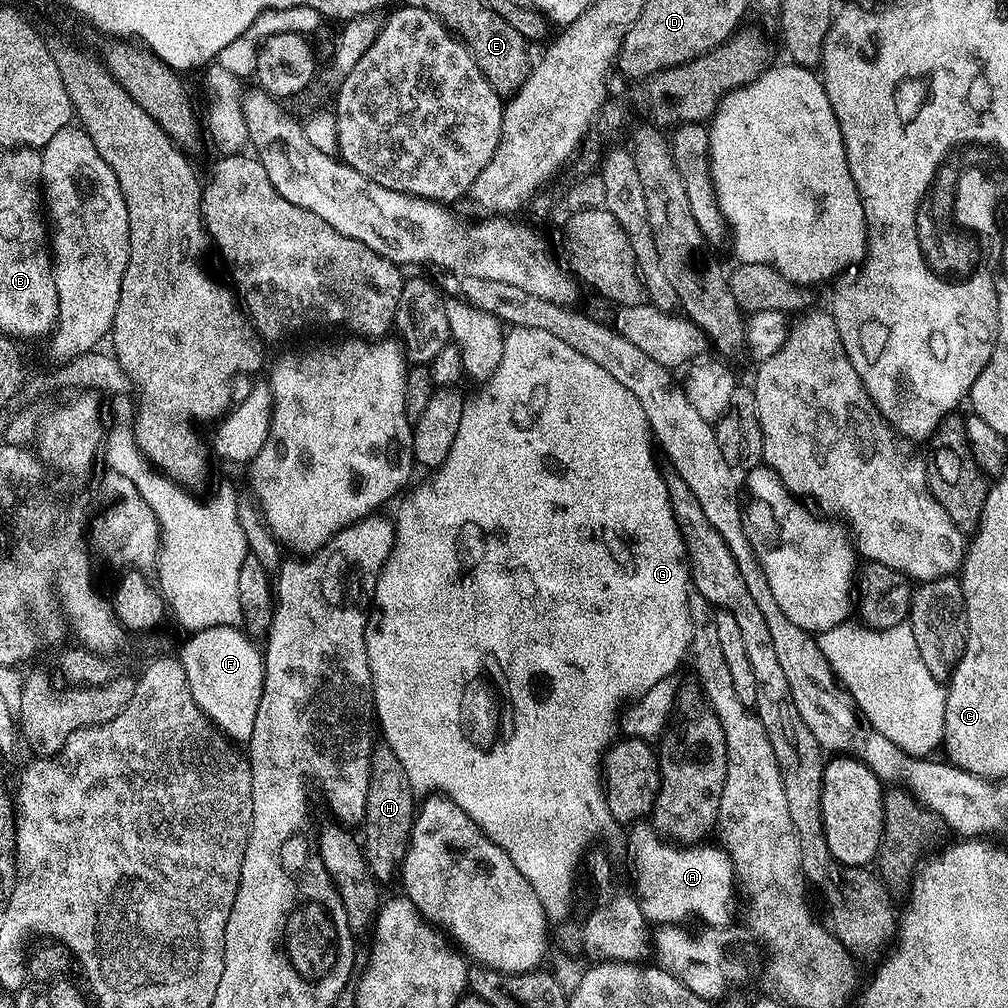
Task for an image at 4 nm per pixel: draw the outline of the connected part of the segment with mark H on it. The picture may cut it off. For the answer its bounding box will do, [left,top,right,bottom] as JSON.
[361,742,416,881]

